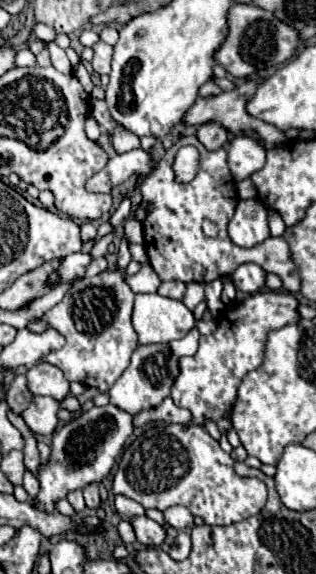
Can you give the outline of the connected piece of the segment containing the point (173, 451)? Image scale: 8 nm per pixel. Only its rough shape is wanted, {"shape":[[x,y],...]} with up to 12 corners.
{"shape":[[157,424],[123,452],[113,494],[185,506],[209,526],[263,510],[203,426]]}

